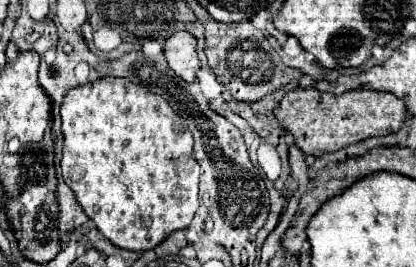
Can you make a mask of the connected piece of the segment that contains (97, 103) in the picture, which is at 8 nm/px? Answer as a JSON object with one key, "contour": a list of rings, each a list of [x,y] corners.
{"contour":[[[103,77],[69,89],[61,105],[61,119],[65,135],[63,179],[73,189],[85,215],[93,219],[113,245],[129,251],[147,251],[173,231],[189,227],[199,207],[199,163],[193,157],[193,137],[187,123],[163,97],[129,79]]]}

